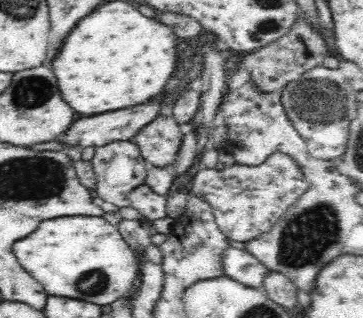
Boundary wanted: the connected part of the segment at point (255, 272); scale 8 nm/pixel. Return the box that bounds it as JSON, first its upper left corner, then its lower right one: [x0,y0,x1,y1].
[223,247,272,289]

